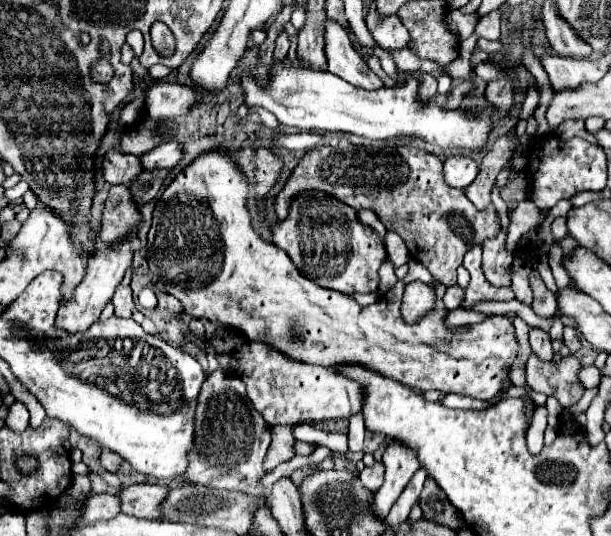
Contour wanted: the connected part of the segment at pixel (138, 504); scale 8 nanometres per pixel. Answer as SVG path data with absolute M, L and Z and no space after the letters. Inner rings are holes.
M131 485L121 491L121 509L131 517L161 519L161 505L165 495L169 495L169 489L161 485Z

